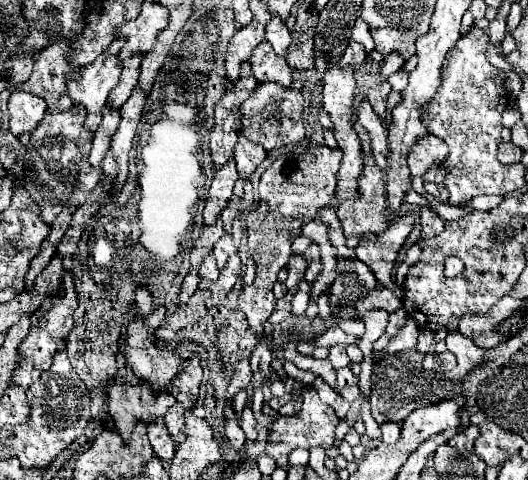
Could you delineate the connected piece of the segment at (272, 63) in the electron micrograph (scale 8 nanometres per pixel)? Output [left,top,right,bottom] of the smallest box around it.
[249,41,293,87]

